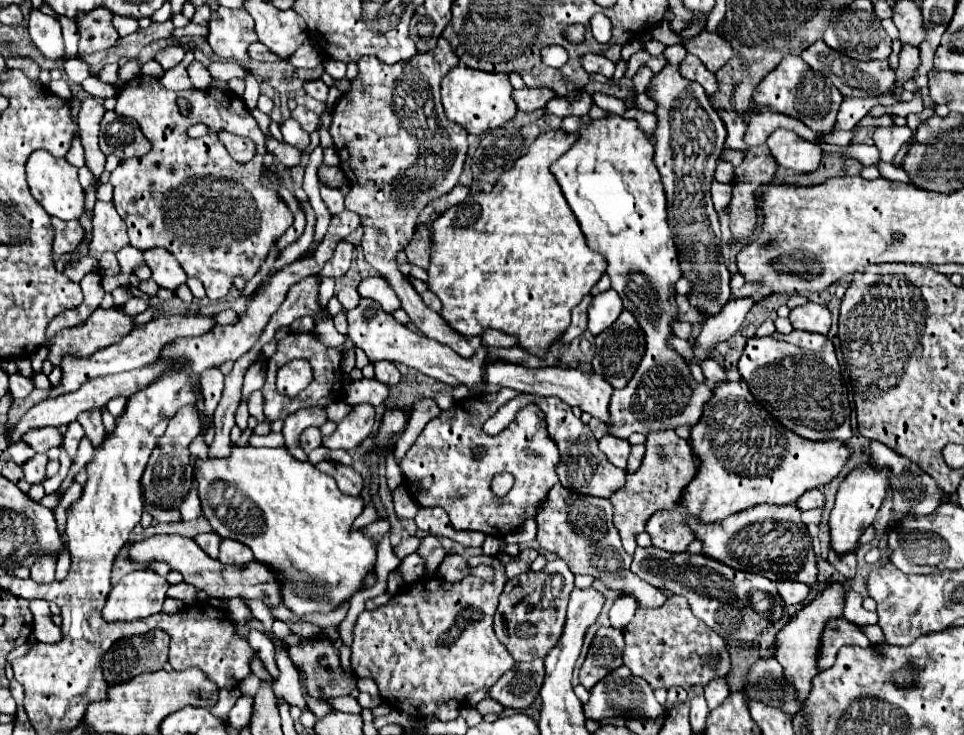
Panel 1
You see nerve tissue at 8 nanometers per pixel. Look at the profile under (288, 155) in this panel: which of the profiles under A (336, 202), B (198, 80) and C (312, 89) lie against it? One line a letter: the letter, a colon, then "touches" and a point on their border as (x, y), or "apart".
A: apart
B: apart
C: apart

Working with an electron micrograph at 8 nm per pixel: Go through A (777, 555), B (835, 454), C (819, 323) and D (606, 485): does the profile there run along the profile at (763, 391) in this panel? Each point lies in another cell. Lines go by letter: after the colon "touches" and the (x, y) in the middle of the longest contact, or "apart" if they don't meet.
A: apart
B: touches (783, 424)
C: touches (810, 332)
D: apart

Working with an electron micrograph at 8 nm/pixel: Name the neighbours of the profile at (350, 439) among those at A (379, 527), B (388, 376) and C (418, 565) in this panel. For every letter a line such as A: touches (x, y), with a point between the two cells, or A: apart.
A: apart
B: apart
C: apart

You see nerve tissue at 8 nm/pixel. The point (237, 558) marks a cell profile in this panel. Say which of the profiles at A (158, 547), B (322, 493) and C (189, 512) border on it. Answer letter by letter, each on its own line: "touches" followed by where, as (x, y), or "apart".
A: touches (234, 565)
B: touches (242, 544)
C: apart

